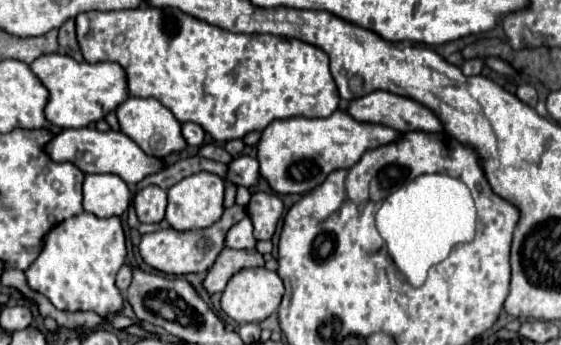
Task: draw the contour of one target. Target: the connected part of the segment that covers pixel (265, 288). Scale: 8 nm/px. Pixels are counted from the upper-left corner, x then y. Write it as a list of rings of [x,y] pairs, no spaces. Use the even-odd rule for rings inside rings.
[[[254,267],[254,269],[242,269],[238,271],[226,285],[220,305],[226,311],[228,317],[232,317],[234,321],[242,323],[260,323],[266,317],[270,317],[272,313],[276,313],[280,301],[284,295],[284,285],[278,277],[276,271],[268,271],[266,267]]]

